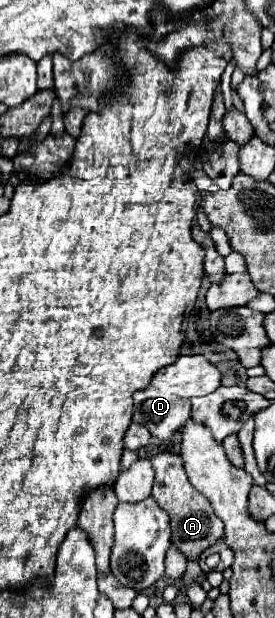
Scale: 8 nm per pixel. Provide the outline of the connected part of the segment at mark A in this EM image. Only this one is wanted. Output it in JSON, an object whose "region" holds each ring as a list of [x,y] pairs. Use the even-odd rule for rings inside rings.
{"region":[[[157,454],[151,458],[151,464],[155,470],[155,484],[151,496],[171,518],[171,542],[185,554],[187,560],[197,562],[205,548],[213,546],[217,540],[223,538],[223,522],[213,514],[209,500],[203,494],[199,494],[189,482],[179,454]]]}

